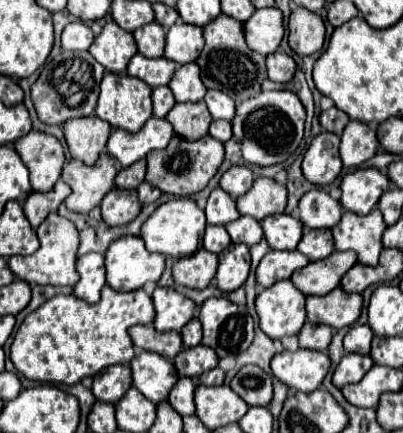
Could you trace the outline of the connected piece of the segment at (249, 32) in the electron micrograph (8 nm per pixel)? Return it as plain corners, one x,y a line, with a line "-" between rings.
272,6
272,8
260,8
252,14
250,20
246,20
244,24
244,36
246,36
246,44
262,54
268,56
270,52
274,52
282,38
284,38
284,16
282,12

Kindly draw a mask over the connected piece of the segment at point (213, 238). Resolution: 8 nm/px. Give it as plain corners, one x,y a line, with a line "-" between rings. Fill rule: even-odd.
208,226
206,234
204,234
204,248
208,252
220,254
222,250
226,250
230,246
230,236
226,232
224,226

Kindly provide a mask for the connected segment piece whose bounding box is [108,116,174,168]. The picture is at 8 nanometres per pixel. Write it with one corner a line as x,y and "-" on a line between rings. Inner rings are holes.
150,118
144,128
136,134
126,130
114,130
108,138
108,152
114,156
122,168
132,166
134,162
146,158
148,152
166,148
170,138
174,136
174,128
168,120
162,118

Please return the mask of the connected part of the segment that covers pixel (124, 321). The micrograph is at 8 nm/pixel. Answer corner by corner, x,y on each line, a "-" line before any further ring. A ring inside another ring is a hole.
104,286
98,304
60,294
26,316
12,342
10,360
28,380
74,386
86,376
96,376
106,366
128,364
134,358
128,328
134,324
152,324
154,316
154,302
144,290
116,292

